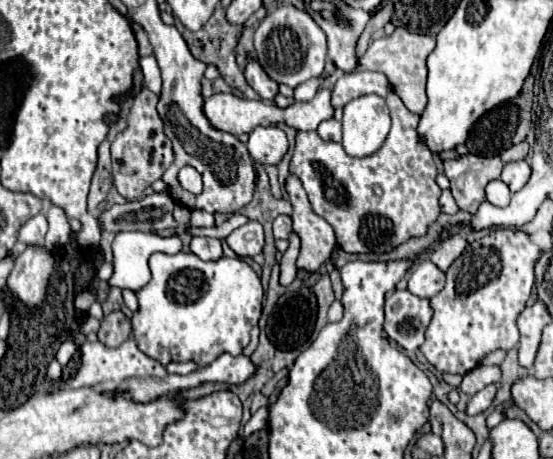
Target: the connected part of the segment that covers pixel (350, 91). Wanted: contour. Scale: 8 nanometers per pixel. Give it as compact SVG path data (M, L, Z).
M355 72L355 74L345 74L337 80L331 96L331 104L335 108L345 106L347 102L365 96L365 94L377 94L385 98L391 92L391 84L387 76L381 72Z

